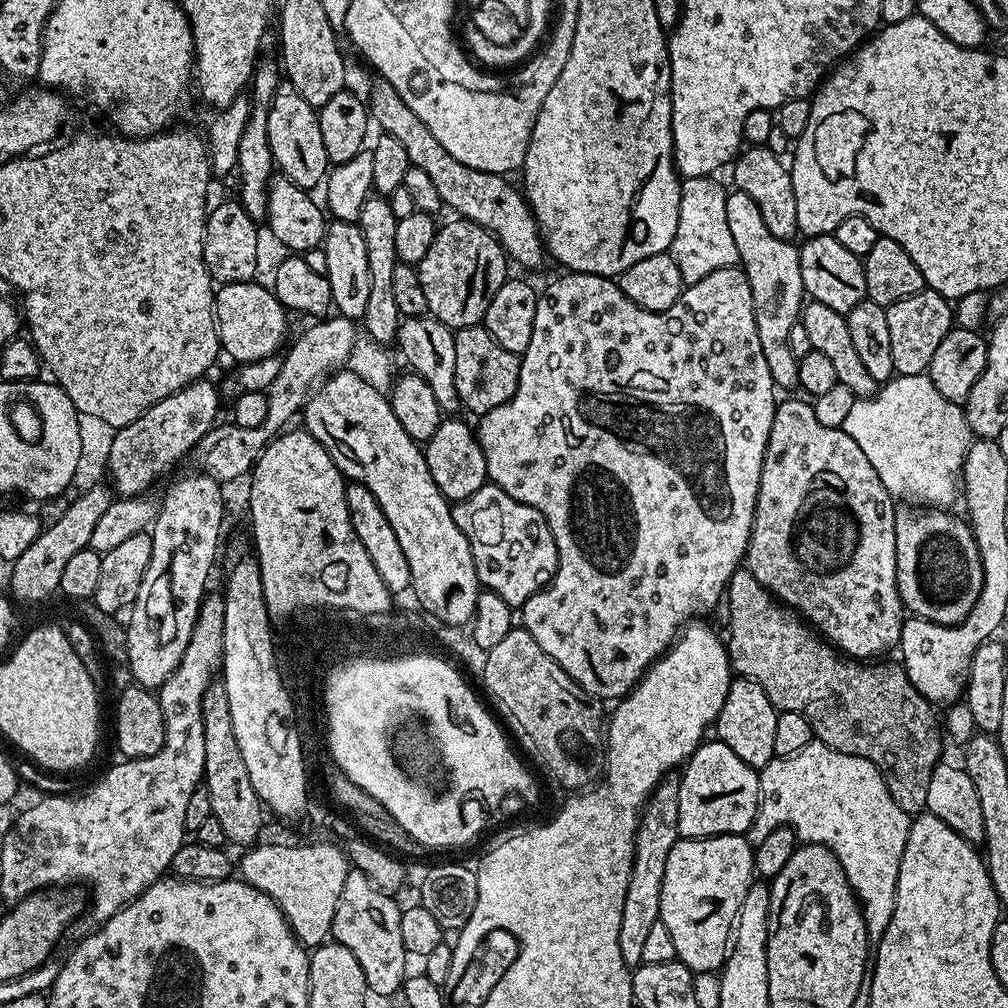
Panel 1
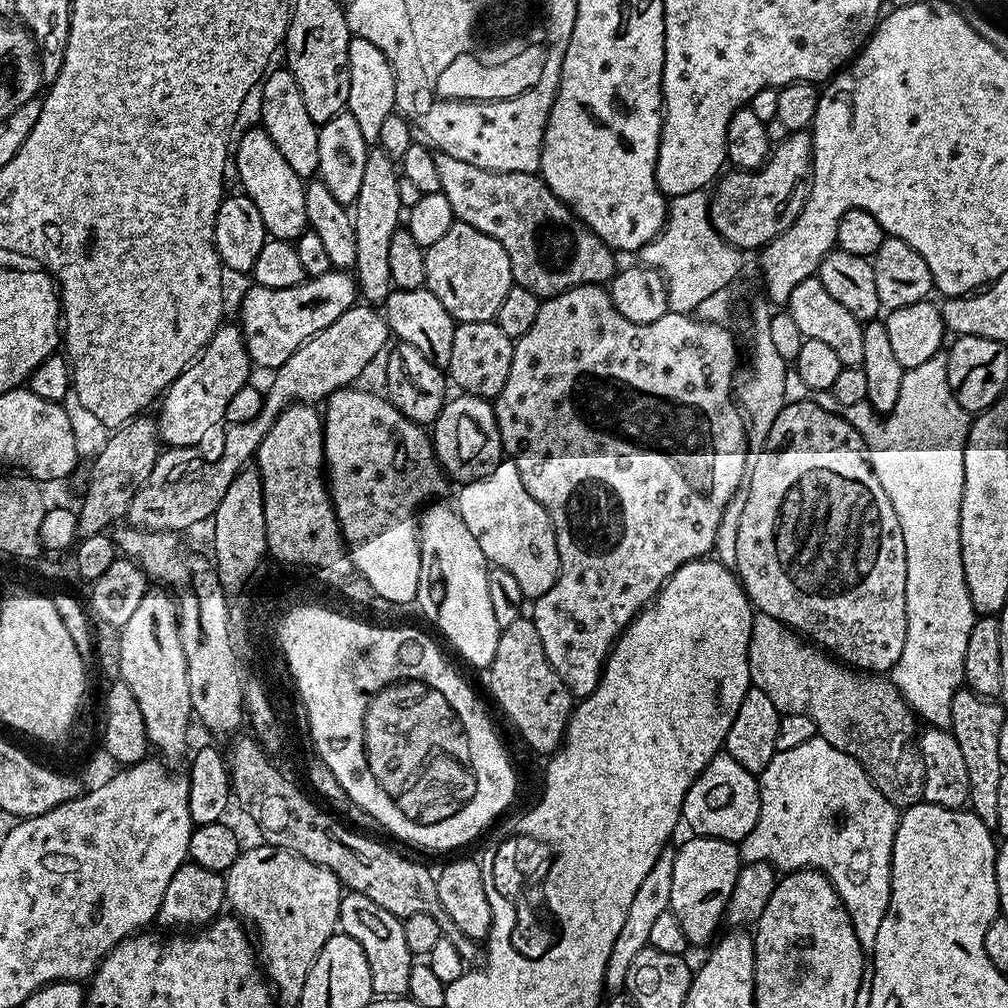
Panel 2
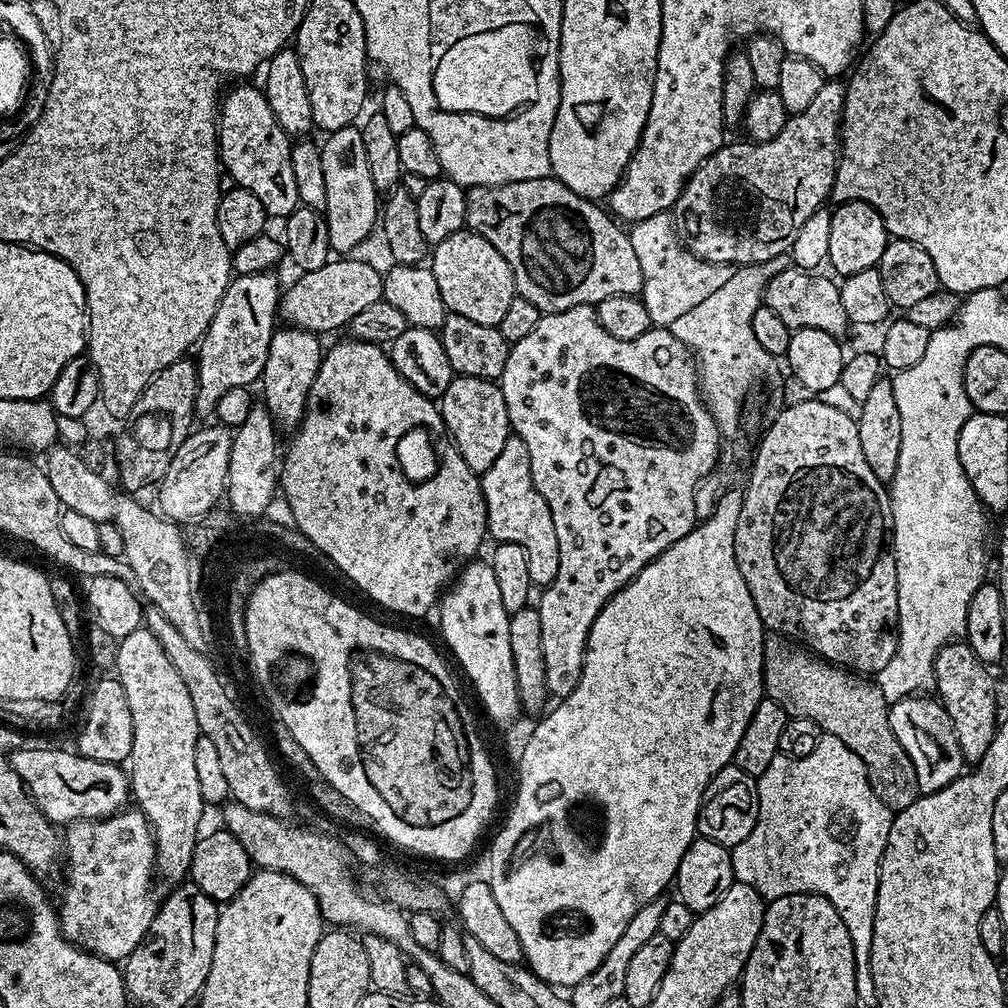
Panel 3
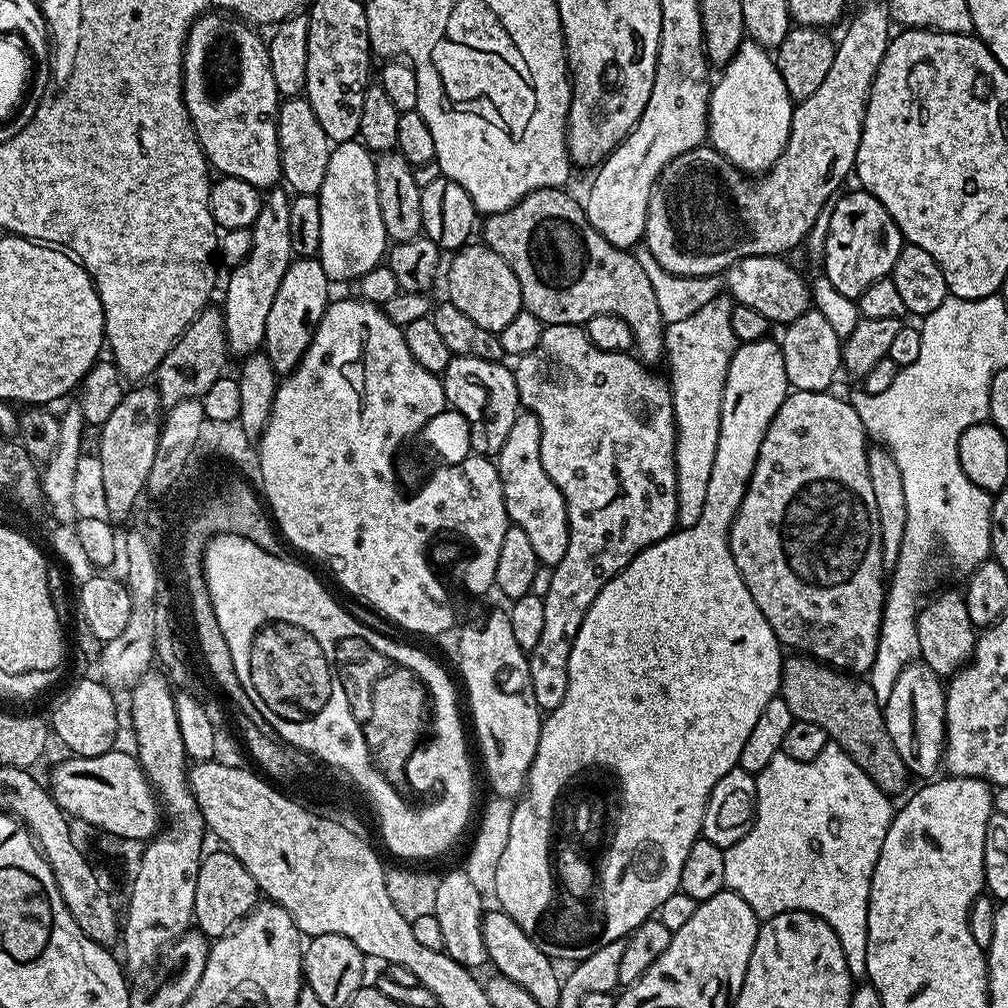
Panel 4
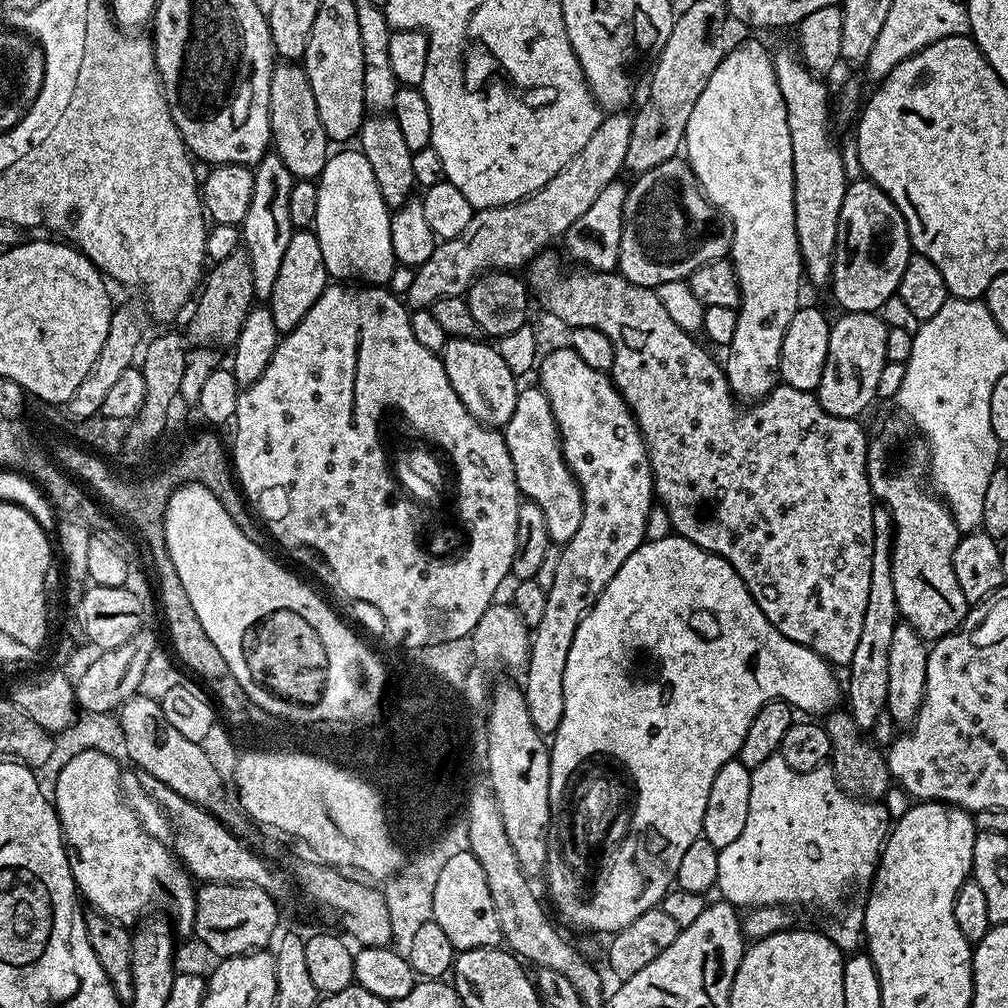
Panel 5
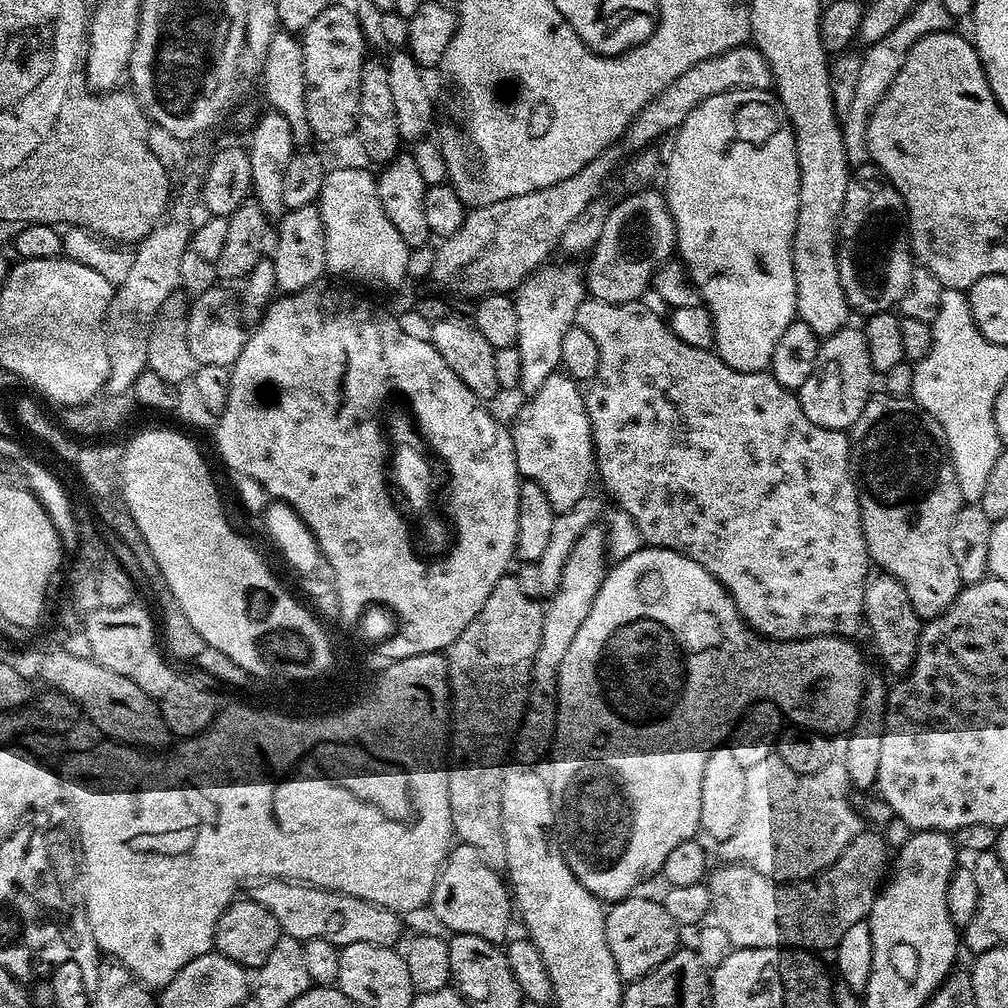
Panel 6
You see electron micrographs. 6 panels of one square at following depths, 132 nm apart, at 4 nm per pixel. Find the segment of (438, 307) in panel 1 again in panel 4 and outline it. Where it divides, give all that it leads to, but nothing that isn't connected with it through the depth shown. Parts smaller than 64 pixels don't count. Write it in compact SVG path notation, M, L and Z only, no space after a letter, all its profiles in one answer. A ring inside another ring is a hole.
M469 242L453 256L456 257L448 264L447 299L458 306L462 314L478 322L478 326L500 333L513 320L514 314L524 308L522 290L518 278L514 278L514 270L510 270L508 263L483 242Z

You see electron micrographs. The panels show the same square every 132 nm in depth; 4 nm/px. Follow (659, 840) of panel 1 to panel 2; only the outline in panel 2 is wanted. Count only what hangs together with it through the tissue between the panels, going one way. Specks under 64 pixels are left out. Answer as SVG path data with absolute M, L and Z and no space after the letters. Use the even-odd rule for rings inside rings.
M664 847L658 854L654 866L650 866L650 874L642 878L642 886L638 886L634 898L630 901L630 906L626 910L626 918L622 920L622 930L618 930L618 938L614 938L614 946L606 962L604 987L609 993L616 994L624 988L626 974L630 974L630 966L634 966L634 958L638 958L638 954L648 947L650 930L654 921L670 909L670 885L674 882L675 857L675 847Z

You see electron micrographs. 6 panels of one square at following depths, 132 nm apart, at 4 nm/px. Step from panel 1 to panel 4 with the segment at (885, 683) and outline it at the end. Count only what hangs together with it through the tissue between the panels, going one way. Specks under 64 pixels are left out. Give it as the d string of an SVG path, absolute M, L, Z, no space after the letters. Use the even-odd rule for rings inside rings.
M792 654L785 659L782 678L780 679L779 699L790 706L790 714L793 720L805 720L814 722L822 726L828 732L828 739L833 744L842 746L854 762L890 798L896 798L896 795L907 786L910 781L910 773L906 762L902 762L902 754L898 754L898 746L894 746L894 738L890 738L890 730L886 730L884 721L884 709L880 707L874 690L871 689L869 681L864 678L853 678L843 671L837 670L807 654Z

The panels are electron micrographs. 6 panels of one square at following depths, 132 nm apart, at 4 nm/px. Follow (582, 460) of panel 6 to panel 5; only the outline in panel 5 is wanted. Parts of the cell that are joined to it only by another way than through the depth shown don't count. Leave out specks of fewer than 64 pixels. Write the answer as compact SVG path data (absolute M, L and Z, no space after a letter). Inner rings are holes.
M521 387L517 391L514 414L510 414L510 422L504 425L502 435L514 466L514 478L521 497L534 502L538 510L542 510L549 541L557 546L568 544L582 522L584 499L574 474L564 460L554 414L540 387Z

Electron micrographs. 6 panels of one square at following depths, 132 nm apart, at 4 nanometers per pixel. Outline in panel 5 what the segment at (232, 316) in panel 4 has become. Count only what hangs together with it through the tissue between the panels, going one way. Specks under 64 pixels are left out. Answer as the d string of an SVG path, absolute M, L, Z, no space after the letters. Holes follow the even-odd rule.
M274 150L263 156L254 165L254 194L250 194L250 210L242 225L242 247L250 258L250 271L254 273L254 294L256 300L266 302L274 290L274 281L278 278L278 266L286 255L286 246L294 231L290 222L290 190L294 177L286 170L286 162Z

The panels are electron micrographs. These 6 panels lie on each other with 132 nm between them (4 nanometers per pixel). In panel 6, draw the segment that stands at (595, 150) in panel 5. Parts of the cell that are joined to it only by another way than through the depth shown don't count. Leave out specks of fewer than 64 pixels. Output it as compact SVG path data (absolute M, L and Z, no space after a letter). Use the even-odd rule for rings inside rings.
M742 44L734 50L726 51L714 58L703 59L686 70L681 77L676 78L670 86L659 92L645 108L640 111L634 119L632 125L624 131L622 145L628 154L637 150L647 149L651 140L656 140L666 130L679 129L684 124L684 120L696 109L702 101L714 94L728 92L734 88L756 88L765 92L769 91L775 80L773 72L770 70L769 61L758 51L753 44ZM616 146L608 148L602 154L598 154L598 158L594 158L589 164L582 166L582 170L578 170L578 174L574 174L570 178L566 178L554 186L546 186L542 190L534 190L530 194L522 194L521 196L515 196L514 198L502 198L493 204L487 204L481 208L471 209L471 211L465 215L464 221L462 222L462 226L459 228L459 230L456 231L452 236L443 237L441 244L444 245L439 245L439 247L436 248L436 265L432 271L432 276L434 277L435 283L437 285L453 289L457 292L463 292L473 298L483 298L489 294L508 294L519 288L520 285L523 284L524 281L527 280L537 268L541 267L541 265L543 265L545 261L551 257L548 255L550 255L552 251L557 251L562 234L565 233L566 228L570 222L573 222L574 218L578 217L578 214L582 213L582 210L585 210L586 206L589 205L591 200L597 196L597 193L599 193L601 189L605 187L603 184L607 182L608 175L610 175L611 172L615 170L616 163L618 163L617 168L621 163L620 152L618 149L619 147Z

